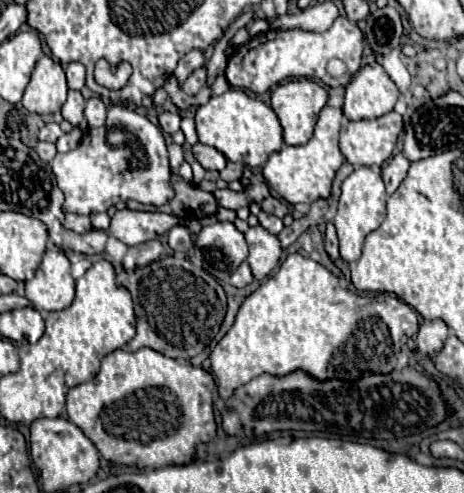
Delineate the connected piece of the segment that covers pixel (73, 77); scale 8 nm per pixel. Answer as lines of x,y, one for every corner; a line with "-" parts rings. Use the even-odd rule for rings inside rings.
69,63
65,73
69,89
81,89
85,85
85,67
81,63

